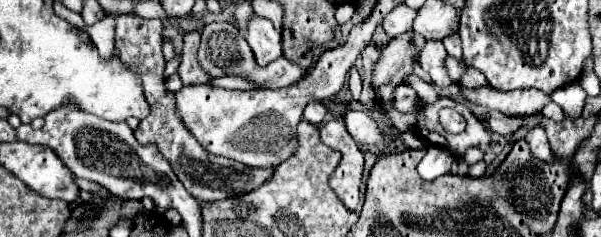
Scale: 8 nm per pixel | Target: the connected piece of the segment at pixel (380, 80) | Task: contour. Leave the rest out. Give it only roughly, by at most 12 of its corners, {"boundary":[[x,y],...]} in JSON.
{"boundary":[[413,29],[393,37],[373,71],[373,91],[398,128],[417,124],[393,107],[395,87],[413,73]]}

